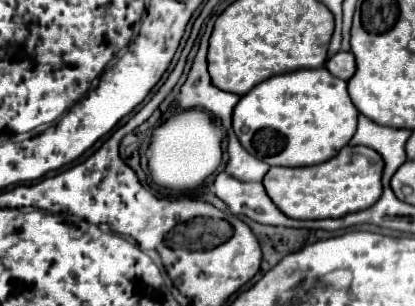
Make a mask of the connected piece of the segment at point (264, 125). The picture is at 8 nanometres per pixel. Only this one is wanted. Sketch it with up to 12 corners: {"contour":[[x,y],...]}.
{"contour":[[325,67],[273,75],[233,111],[267,165],[317,165],[357,129]]}

